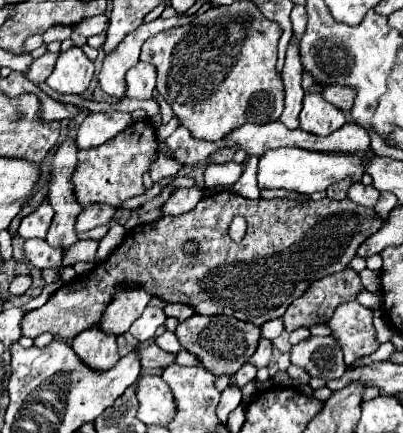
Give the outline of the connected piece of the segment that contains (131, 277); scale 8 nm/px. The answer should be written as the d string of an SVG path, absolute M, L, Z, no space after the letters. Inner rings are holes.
M219 191L203 197L195 205L195 209L185 215L165 215L159 221L131 229L121 247L115 249L103 265L95 267L87 275L79 275L73 283L65 283L49 297L43 307L29 311L21 321L21 335L35 339L43 333L51 333L53 337L73 339L77 333L89 329L99 321L105 307L111 303L115 287L119 283L143 285L151 295L161 297L167 303L187 303L195 309L195 313L201 315L231 315L253 325L263 325L265 321L281 317L291 301L301 297L313 281L343 271L355 257L357 247L367 237L377 233L383 223L385 219L381 219L375 211L359 209L359 205L349 199L331 201L329 197L325 197L317 201L251 201L233 191ZM237 215L247 221L247 233L239 243L235 243L227 233L233 217ZM187 239L195 239L199 243L199 251L195 257L187 257L183 253L183 241Z

